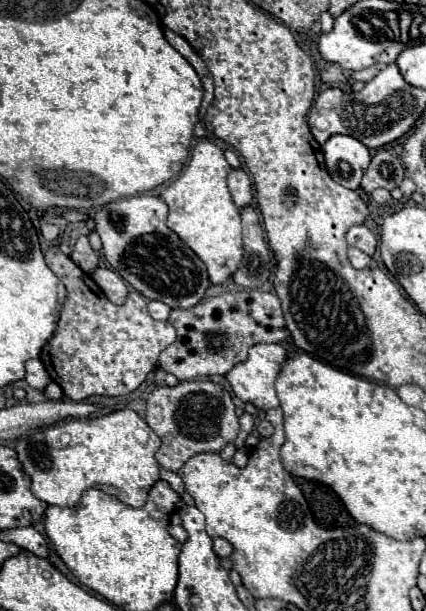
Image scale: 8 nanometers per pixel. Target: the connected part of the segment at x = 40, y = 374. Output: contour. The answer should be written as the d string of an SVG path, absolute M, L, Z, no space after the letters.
M29 360L29 362L25 364L25 370L27 370L27 376L25 376L27 384L29 384L31 388L39 390L39 392L45 392L47 384L51 382L51 378L49 378L45 366L41 364L41 360Z

